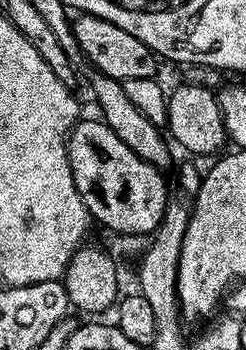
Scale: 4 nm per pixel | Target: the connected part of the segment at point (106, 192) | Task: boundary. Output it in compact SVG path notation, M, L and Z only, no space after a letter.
M80 119L67 137L67 153L73 170L73 182L77 186L77 194L81 194L81 202L87 208L88 217L92 221L100 220L107 228L120 232L123 236L143 236L151 234L162 221L163 212L166 210L169 199L167 192L167 180L164 173L154 168L149 162L141 160L108 124L102 119L95 120Z

